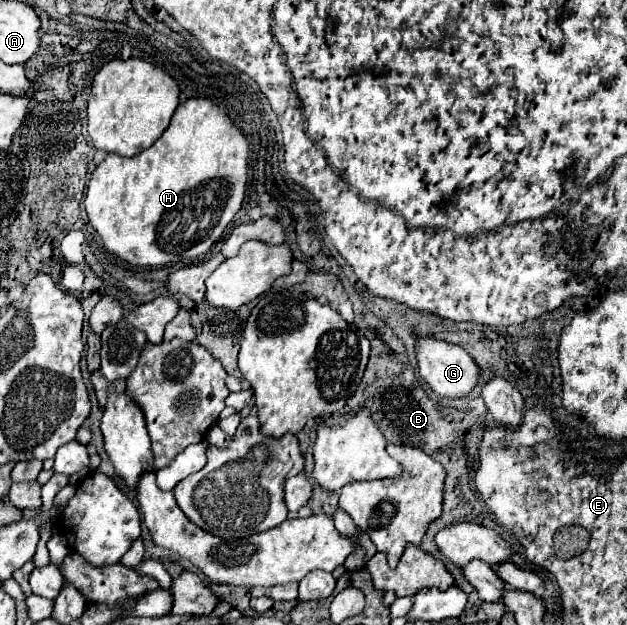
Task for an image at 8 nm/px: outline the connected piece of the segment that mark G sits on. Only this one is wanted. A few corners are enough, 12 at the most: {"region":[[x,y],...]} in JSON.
{"region":[[419,338],[421,378],[443,398],[465,398],[481,368],[457,344]]}

